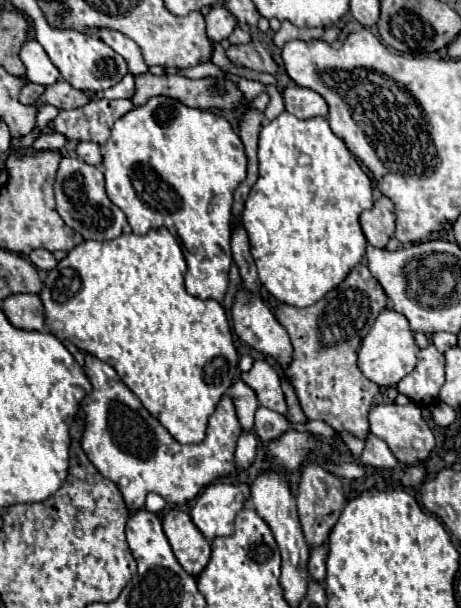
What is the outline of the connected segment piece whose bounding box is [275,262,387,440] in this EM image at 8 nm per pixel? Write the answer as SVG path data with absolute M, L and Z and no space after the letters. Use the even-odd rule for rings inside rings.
M361 262L317 304L307 308L279 304L275 308L275 318L289 332L293 346L293 360L285 370L285 378L295 388L305 416L309 420L327 422L335 430L337 440L341 438L341 432L349 432L355 438L367 438L369 434L367 412L375 404L381 388L359 370L357 348L385 306L387 296L383 288Z

